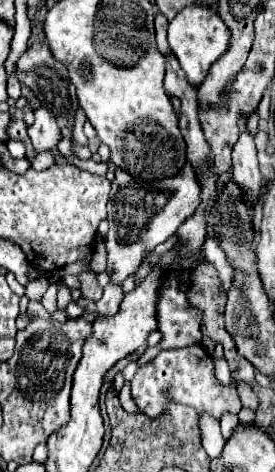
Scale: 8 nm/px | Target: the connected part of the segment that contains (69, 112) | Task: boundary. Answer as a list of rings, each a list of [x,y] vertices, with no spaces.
[[[35,42],[27,48],[27,52],[17,60],[17,74],[21,84],[25,84],[27,88],[31,88],[35,92],[35,96],[41,100],[41,104],[55,114],[57,124],[61,128],[73,128],[75,124],[75,112],[79,110],[79,100],[75,96],[75,86],[69,80],[67,68],[53,58],[53,54],[49,52],[49,46],[45,42]]]

